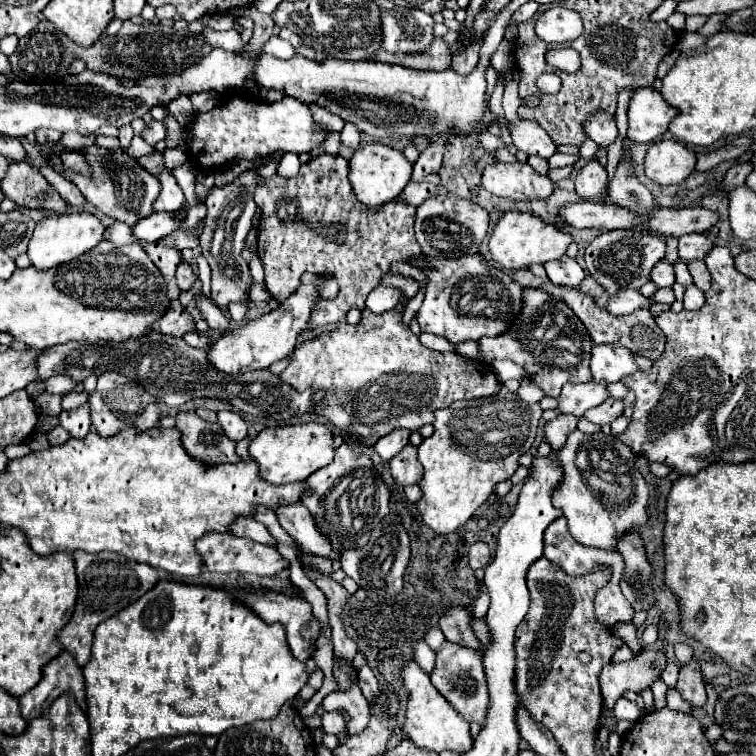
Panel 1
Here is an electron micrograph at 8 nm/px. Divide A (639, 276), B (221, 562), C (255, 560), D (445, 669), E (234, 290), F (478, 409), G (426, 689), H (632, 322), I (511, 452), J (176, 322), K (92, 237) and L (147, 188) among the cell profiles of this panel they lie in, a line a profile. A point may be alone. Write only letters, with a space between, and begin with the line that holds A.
A
B C
D
E
F I
G
H
J
K
L

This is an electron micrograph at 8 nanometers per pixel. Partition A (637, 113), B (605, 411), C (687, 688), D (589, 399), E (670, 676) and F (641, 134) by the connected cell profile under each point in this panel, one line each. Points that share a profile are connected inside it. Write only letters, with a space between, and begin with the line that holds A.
A F
B
C
D
E

